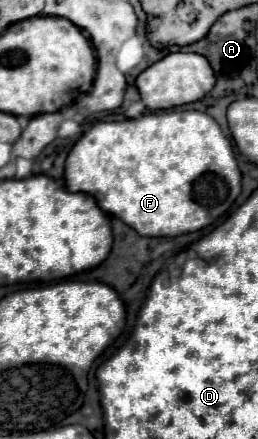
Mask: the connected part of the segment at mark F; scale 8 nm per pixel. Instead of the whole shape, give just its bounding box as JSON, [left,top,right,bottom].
[64,110,242,238]

